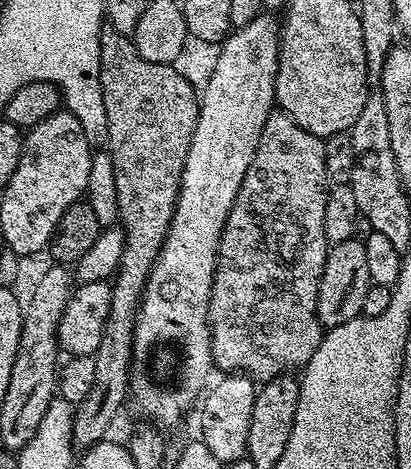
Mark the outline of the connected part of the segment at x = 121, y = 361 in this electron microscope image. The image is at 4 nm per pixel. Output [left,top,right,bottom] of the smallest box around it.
[72,21,202,451]

